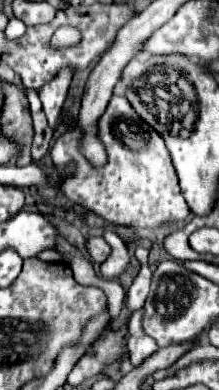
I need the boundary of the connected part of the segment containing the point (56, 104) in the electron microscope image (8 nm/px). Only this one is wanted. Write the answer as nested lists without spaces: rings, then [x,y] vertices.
[[[61,70],[61,74],[57,74],[57,78],[53,78],[53,82],[49,82],[49,86],[41,86],[41,90],[39,90],[43,112],[47,114],[51,128],[57,128],[57,124],[59,124],[59,114],[61,114],[63,102],[67,98],[71,78],[73,78],[73,70]]]

